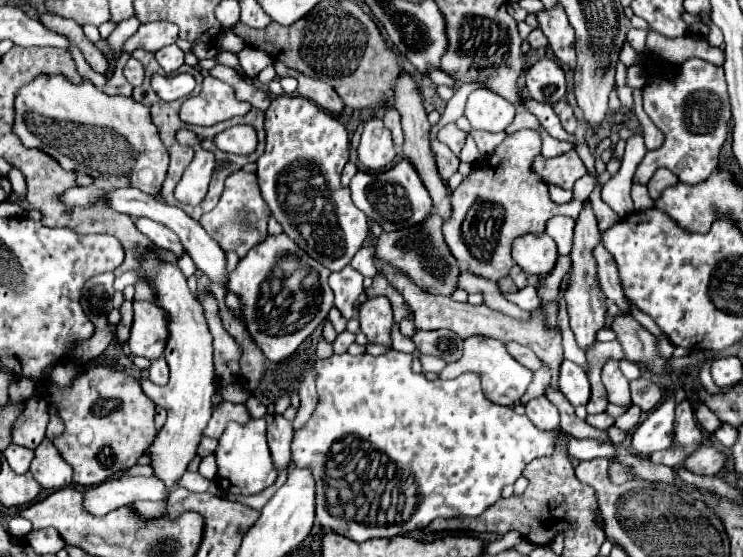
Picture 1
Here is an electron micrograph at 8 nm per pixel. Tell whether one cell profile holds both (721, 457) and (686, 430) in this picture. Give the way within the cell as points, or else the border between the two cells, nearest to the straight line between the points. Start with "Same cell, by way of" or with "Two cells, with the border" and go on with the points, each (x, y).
Two cells, with the border (684, 465), (685, 460), (691, 454), (693, 454), (693, 452), (695, 452), (697, 448), (700, 448), (706, 441)

